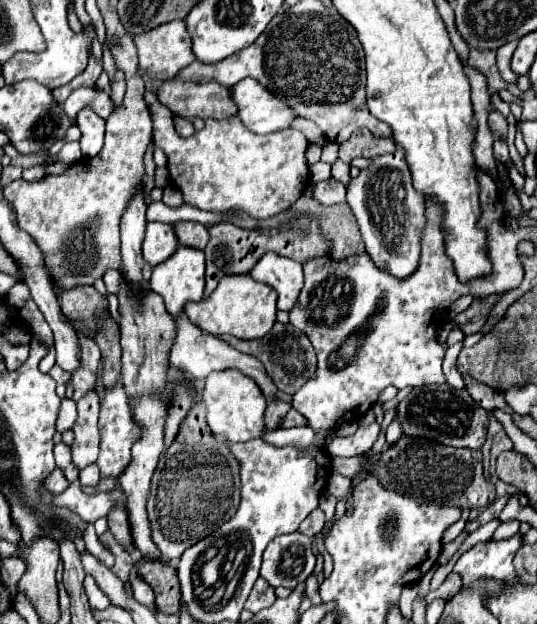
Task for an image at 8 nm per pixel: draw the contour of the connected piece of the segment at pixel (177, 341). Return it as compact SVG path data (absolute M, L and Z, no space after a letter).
M184 311L178 313L174 317L174 321L176 321L176 337L174 337L174 341L172 341L170 349L168 349L168 363L170 363L170 367L184 369L184 371L188 371L198 381L202 381L214 369L234 367L234 369L240 369L244 375L252 377L258 383L258 387L262 389L262 393L264 393L264 397L268 401L278 401L278 397L276 397L278 389L276 389L274 381L268 377L268 373L264 373L264 365L260 365L260 361L256 361L256 357L252 357L248 353L240 353L236 347L228 345L228 341L224 341L222 337L204 333L200 327L190 323L190 319L186 317Z

